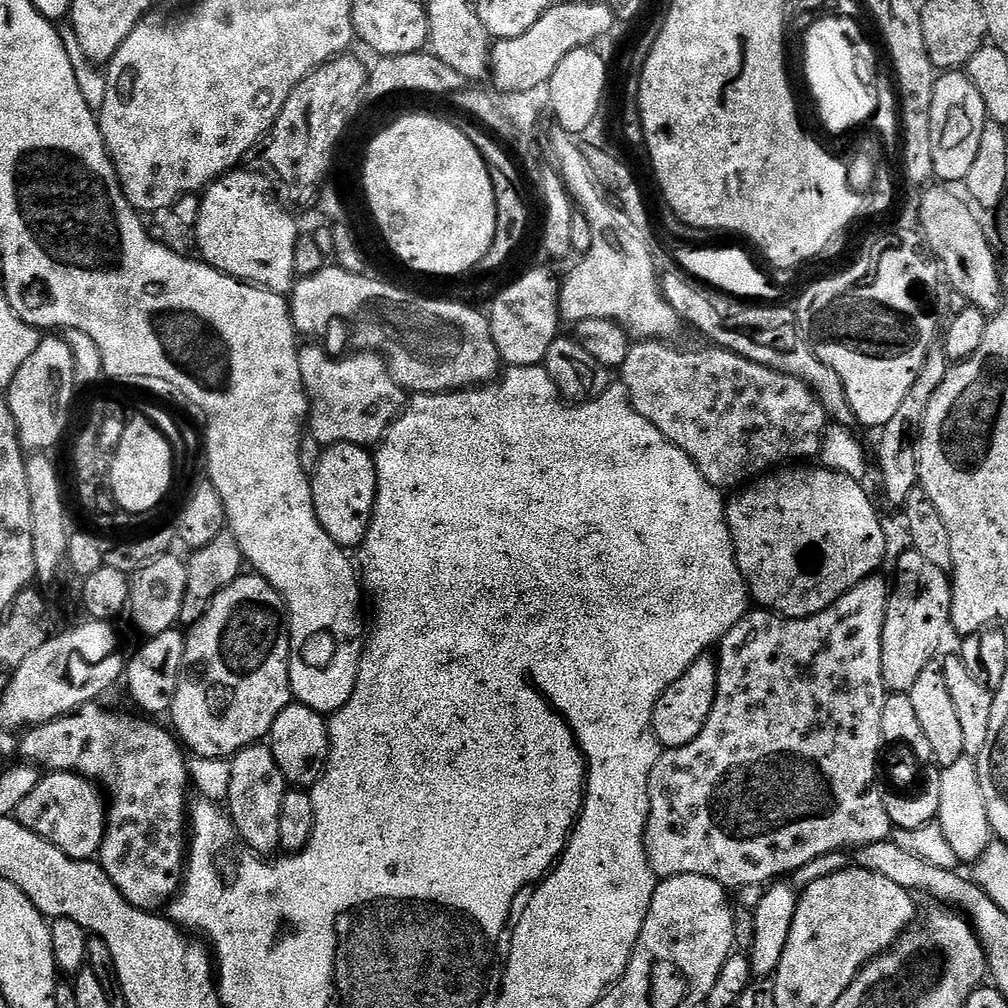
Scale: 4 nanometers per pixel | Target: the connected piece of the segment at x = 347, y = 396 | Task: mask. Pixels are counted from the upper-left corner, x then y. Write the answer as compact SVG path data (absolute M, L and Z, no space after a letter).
M303 345L299 354L299 370L308 400L309 435L324 448L336 444L367 448L377 445L406 402L406 394L390 375L388 365L379 353L333 357L321 345L309 345Z

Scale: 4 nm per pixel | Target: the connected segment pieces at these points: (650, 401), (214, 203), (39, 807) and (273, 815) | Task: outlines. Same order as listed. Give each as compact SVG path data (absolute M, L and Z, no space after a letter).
M636 340L628 349L626 362L618 369L619 383L627 390L634 410L685 452L706 482L721 490L736 490L777 466L819 457L822 434L830 421L812 389L790 374L770 370L725 348L707 347L679 348L676 342L667 340Z
M233 170L221 176L213 184L209 184L200 196L198 222L194 229L196 248L200 251L197 252L199 259L225 276L232 276L245 284L267 288L269 292L291 293L297 279L294 270L294 246L298 235L296 220L276 201L276 196L272 193L273 181L267 175L264 177L256 172L240 171Z
M48 772L18 805L14 819L58 846L71 860L92 860L99 853L108 825L106 796L93 781L75 772Z
M267 743L251 744L231 757L226 811L232 818L232 826L236 830L239 843L244 843L249 853L268 858L279 849L278 829L282 798L289 788L290 785L282 770L278 770L278 762L274 762L274 754Z

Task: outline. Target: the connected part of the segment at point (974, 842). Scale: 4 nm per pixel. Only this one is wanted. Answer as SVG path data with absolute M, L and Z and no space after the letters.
M964 757L939 771L939 810L936 822L946 842L950 844L961 863L974 864L992 842L992 831L986 814L985 799L978 782L975 761Z

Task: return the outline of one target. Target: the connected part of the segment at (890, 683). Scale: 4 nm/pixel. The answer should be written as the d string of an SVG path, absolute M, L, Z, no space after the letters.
M905 550L896 560L896 581L887 593L882 626L882 682L892 694L907 694L918 674L933 663L936 647L950 628L948 607L952 605L950 576L938 566L930 566L917 552Z

